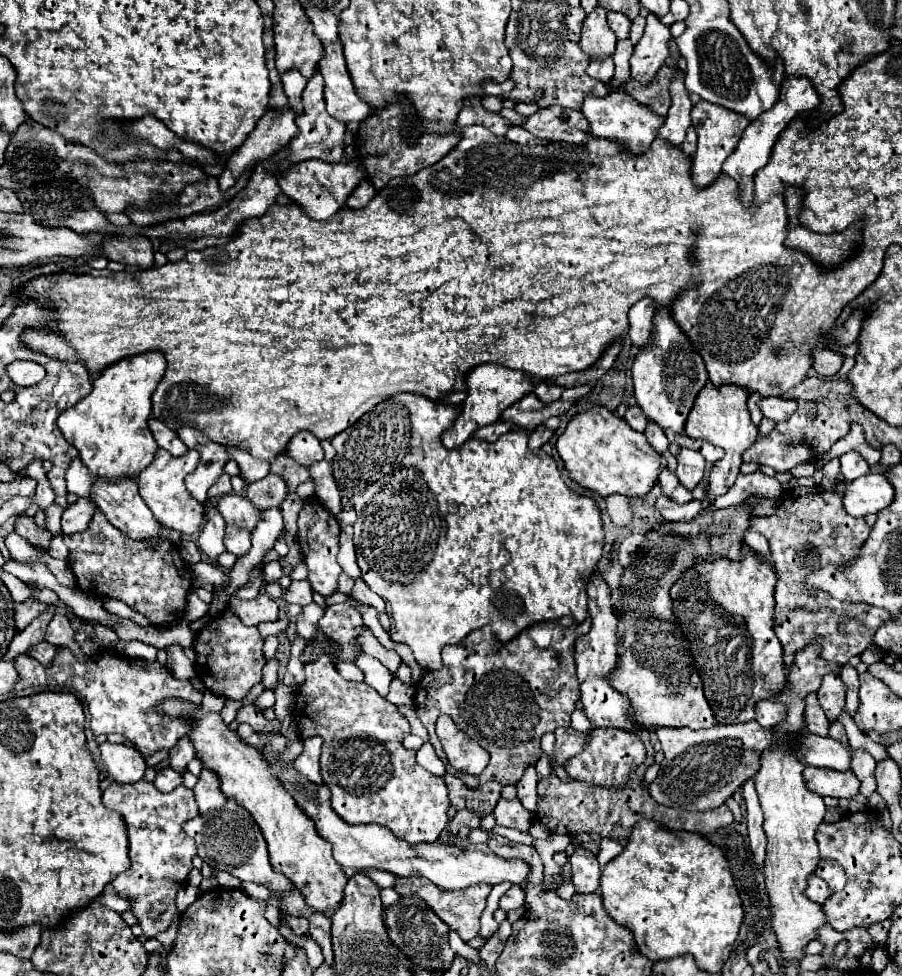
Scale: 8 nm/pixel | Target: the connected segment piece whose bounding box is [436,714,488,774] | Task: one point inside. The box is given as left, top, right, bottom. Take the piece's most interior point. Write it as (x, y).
(463, 753)

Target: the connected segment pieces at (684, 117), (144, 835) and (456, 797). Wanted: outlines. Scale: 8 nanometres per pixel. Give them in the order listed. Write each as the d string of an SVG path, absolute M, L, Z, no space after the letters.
M674 78L670 84L670 94L672 94L672 106L668 110L664 126L658 130L658 136L664 138L666 142L680 146L684 142L686 130L690 126L690 110L692 102L688 98L688 90L684 88L682 78Z
M140 780L136 784L118 784L112 782L104 794L102 794L104 804L110 810L116 810L124 816L126 822L126 832L128 832L128 856L130 856L130 868L126 872L122 872L114 882L112 888L118 896L124 896L130 900L130 912L138 918L144 934L160 934L166 932L172 926L174 916L178 916L178 908L176 908L176 894L182 888L182 884L186 884L192 866L192 858L196 856L196 842L184 834L182 824L192 820L194 816L198 816L198 806L194 802L194 792L184 788L184 786L176 786L172 792L162 794L154 788L152 782Z
M447 772L443 778L444 782L446 782L446 786L448 786L448 792L450 792L450 802L452 802L454 810L462 810L462 808L464 808L466 794L468 794L466 784L464 784L460 778L456 778L456 776L452 776L452 774Z

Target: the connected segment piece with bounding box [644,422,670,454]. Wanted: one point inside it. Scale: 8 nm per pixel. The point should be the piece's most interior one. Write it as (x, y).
(657, 439)

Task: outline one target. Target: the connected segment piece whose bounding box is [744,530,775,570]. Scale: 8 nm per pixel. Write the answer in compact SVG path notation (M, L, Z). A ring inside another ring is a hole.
M746 530L744 532L744 541L750 548L758 552L759 554L762 554L762 556L766 556L768 560L770 560L770 564L772 564L772 568L774 568L774 561L772 560L771 557L771 552L769 549L768 542L764 536L761 534L758 534L756 532L751 532Z

